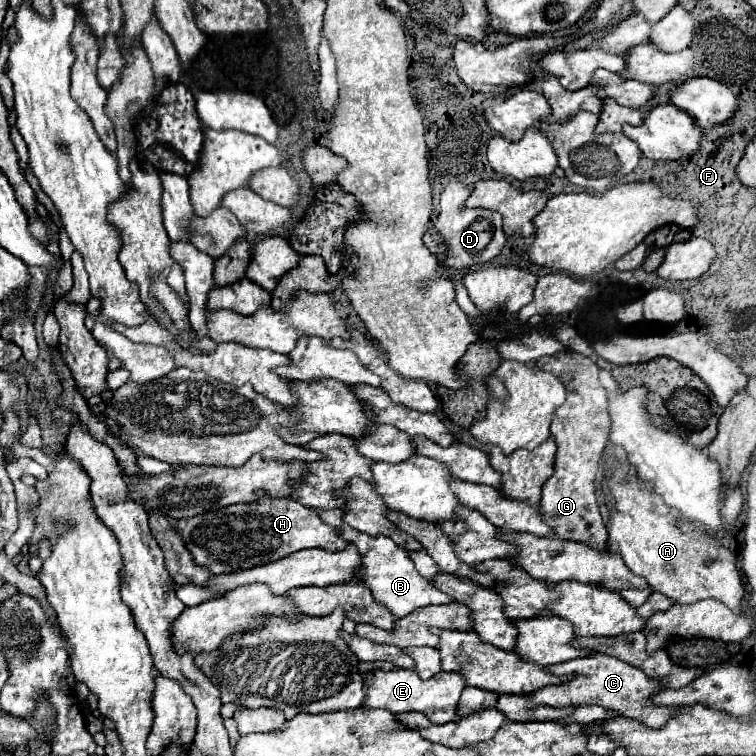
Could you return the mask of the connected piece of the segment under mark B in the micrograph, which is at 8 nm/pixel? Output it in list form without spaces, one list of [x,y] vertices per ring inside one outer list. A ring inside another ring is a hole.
[[[344,526],[336,530],[348,544],[354,544],[360,550],[362,556],[362,570],[360,570],[360,580],[370,588],[372,596],[376,598],[376,602],[380,602],[382,606],[386,606],[396,618],[404,618],[406,614],[414,612],[416,608],[422,606],[430,606],[430,604],[448,604],[452,602],[452,598],[448,598],[448,594],[436,590],[434,586],[428,584],[426,578],[422,578],[412,560],[408,558],[408,552],[402,550],[400,546],[396,546],[392,542],[392,538],[372,538],[368,534],[360,534],[358,530],[354,530],[352,526]]]

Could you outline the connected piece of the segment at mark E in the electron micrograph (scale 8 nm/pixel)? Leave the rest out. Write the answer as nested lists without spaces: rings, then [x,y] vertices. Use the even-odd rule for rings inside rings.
[[[374,670],[368,674],[364,680],[364,690],[366,690],[366,704],[362,710],[376,710],[376,708],[386,708],[390,712],[422,712],[430,722],[442,724],[442,722],[452,722],[456,718],[456,704],[460,698],[460,692],[464,688],[464,680],[456,672],[440,672],[436,678],[422,680],[414,670]]]

